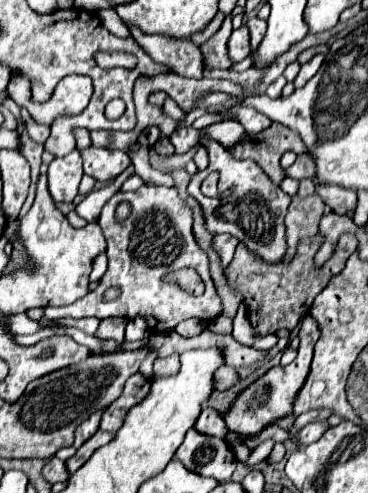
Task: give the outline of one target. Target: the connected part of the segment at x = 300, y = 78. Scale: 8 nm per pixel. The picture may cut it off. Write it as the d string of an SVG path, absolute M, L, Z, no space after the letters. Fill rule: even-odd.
M315 54L307 64L301 64L301 70L299 70L299 74L297 74L295 82L293 82L295 88L303 88L305 82L307 82L309 78L313 78L313 74L319 70L319 66L321 66L323 60L325 60L323 54Z

